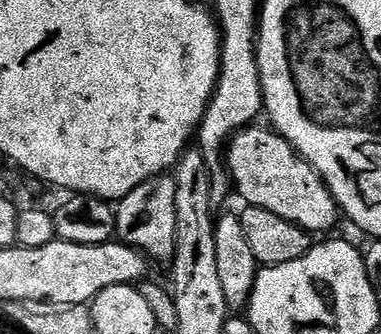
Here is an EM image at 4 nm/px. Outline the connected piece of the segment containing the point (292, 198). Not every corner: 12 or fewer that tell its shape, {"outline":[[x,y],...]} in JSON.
{"outline":[[276,131],[234,135],[227,170],[248,206],[310,233],[335,197]]}

